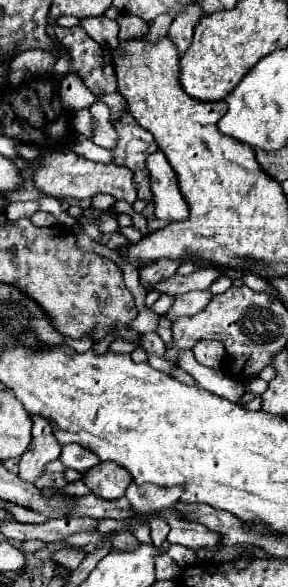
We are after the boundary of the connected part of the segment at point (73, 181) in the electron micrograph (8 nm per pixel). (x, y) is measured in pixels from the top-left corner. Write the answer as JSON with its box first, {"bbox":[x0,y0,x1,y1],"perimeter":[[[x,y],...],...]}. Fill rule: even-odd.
{"bbox":[33,149,137,203],"perimeter":[[[53,149],[51,153],[43,153],[41,165],[33,165],[35,169],[35,185],[57,199],[75,197],[75,199],[91,199],[97,193],[109,193],[115,199],[125,199],[127,203],[135,201],[137,185],[133,181],[133,173],[127,167],[119,165],[103,165],[89,159],[79,157],[69,149]]]}

